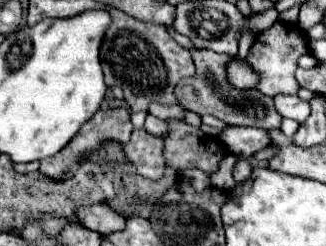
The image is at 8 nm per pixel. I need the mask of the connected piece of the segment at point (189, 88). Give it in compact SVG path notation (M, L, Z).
M193 49L191 51L195 59L195 75L187 77L179 87L175 87L175 95L179 99L179 105L183 105L187 111L193 111L197 115L215 115L223 119L227 125L241 125L241 127L259 127L259 129L281 129L283 117L275 111L273 97L263 95L261 91L249 91L249 89L235 89L225 79L225 69L235 59L233 55L223 55L207 49Z

